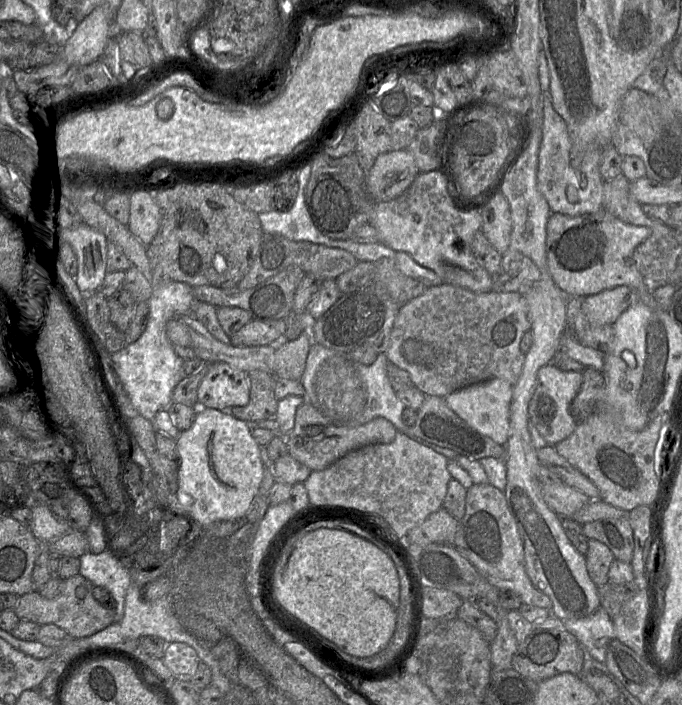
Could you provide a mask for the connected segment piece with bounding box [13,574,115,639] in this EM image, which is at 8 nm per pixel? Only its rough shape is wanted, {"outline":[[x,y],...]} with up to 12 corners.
{"outline":[[79,574],[62,580],[60,594],[18,597],[19,620],[54,624],[72,639],[115,622],[114,609],[92,594]]}

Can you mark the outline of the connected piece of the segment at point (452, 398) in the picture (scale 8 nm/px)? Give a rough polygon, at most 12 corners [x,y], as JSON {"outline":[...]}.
{"outline":[[492,378],[444,399],[467,425],[506,445],[512,384]]}

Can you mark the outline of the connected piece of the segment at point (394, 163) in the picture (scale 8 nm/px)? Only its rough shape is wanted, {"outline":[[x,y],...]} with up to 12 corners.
{"outline":[[407,149],[381,153],[366,173],[375,202],[403,194],[419,174]]}

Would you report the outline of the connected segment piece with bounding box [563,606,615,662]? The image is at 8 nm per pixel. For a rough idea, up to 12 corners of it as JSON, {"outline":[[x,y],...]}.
{"outline":[[601,606],[587,617],[563,622],[594,660],[605,662],[615,638]]}

